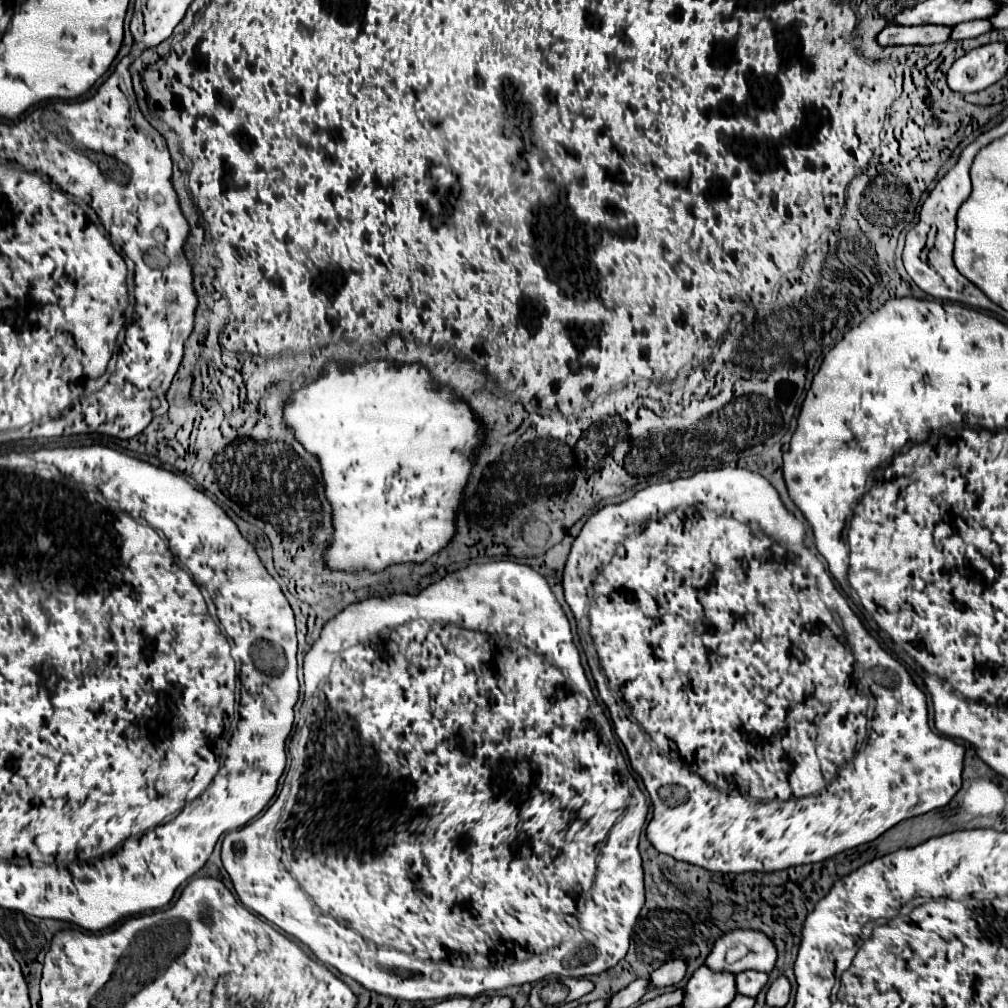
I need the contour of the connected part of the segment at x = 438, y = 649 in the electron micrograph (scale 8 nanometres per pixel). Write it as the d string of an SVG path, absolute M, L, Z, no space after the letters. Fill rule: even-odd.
M495 561L483 565L467 565L453 573L447 573L441 581L431 583L415 597L367 597L345 607L325 623L319 639L311 645L303 659L303 671L303 705L317 705L323 691L327 707L323 719L321 709L317 709L317 713L309 717L309 721L321 721L321 725L309 725L305 741L297 745L301 753L289 753L291 757L301 757L301 761L297 761L297 769L293 769L293 773L287 773L285 779L285 785L289 789L285 797L285 813L281 813L283 803L275 801L261 817L253 819L237 831L229 831L223 839L223 867L227 869L239 901L245 907L255 911L269 923L275 923L287 935L307 945L325 965L339 969L343 975L359 981L365 989L405 1001L477 997L487 991L533 983L547 975L599 975L615 967L625 957L633 925L645 905L639 837L647 821L649 805L625 763L621 768L628 775L621 775L609 741L601 737L601 731L611 727L609 719L603 707L585 695L593 691L585 677L579 649L573 643L571 623L543 575L539 575L529 565L521 565L515 561ZM351 639L359 639L359 643L353 645ZM281 851L285 853L285 867L281 863ZM357 933L361 933L365 941L373 941L373 945L357 945Z

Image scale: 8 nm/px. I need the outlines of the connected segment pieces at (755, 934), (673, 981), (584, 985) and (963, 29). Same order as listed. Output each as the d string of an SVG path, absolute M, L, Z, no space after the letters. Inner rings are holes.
M737 929L731 933L725 933L721 939L715 941L709 957L705 959L705 965L715 971L727 971L727 973L741 973L741 971L763 971L769 973L775 967L777 951L775 945L767 935L761 931L749 931L749 929ZM735 945L745 945L749 951L745 957L737 959L735 963L725 963L725 953L727 949Z
M681 957L667 961L665 965L661 965L661 969L655 969L649 977L651 987L671 987L677 985L681 979L685 977L685 961Z
M563 979L563 983L565 983L567 989L569 989L567 1001L575 1001L575 999L587 995L589 991L593 991L593 983L587 981L587 979Z
M981 19L981 21L967 21L967 23L961 23L961 25L955 25L951 29L951 37L949 39L973 39L973 37L979 37L983 33L991 31L991 25L987 19Z

